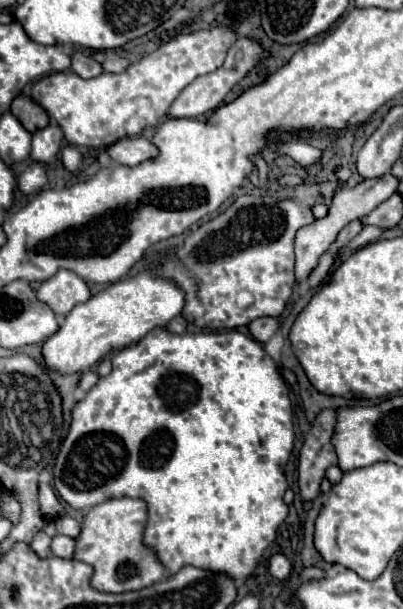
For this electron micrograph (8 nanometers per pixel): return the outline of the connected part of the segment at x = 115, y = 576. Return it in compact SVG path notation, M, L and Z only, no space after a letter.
M119 497L109 499L87 511L87 519L83 521L83 531L75 539L77 561L83 561L95 569L91 577L91 585L97 591L107 593L125 593L149 587L165 577L165 567L157 559L155 549L143 543L143 531L147 525L147 503L143 499Z

